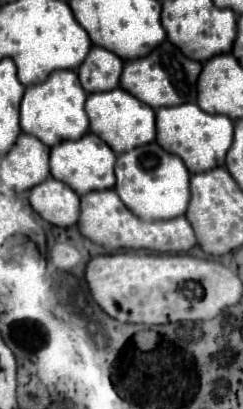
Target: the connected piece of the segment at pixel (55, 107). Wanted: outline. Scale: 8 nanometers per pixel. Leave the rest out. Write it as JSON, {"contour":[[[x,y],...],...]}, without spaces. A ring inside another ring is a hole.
{"contour":[[[53,71],[53,75],[49,75],[47,81],[25,89],[25,97],[21,101],[19,125],[25,133],[35,135],[49,147],[67,139],[81,139],[81,135],[89,131],[85,99],[87,93],[81,87],[81,83],[77,83],[75,71]]]}

